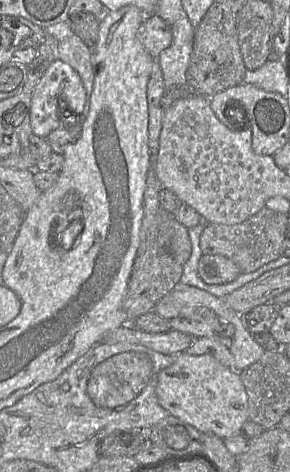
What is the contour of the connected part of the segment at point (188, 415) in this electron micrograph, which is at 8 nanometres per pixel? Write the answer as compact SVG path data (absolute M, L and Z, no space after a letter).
M182 352L173 363L158 375L156 396L159 404L172 416L190 424L201 433L212 433L221 439L240 434L249 420L248 395L240 378L240 372L221 364L211 355L191 355Z

